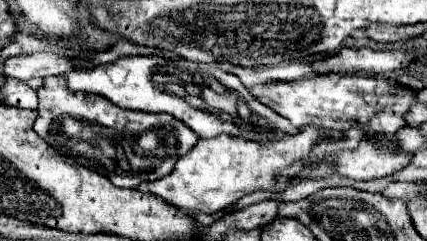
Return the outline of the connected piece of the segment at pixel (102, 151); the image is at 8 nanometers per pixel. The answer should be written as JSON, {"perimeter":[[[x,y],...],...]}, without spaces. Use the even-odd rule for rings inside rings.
{"perimeter":[[[46,77],[44,85],[40,87],[40,105],[38,105],[38,117],[34,123],[34,131],[52,145],[60,155],[74,159],[82,163],[84,167],[102,173],[118,187],[136,187],[144,181],[154,181],[170,173],[178,157],[186,155],[190,147],[196,145],[200,139],[180,121],[166,113],[142,113],[114,107],[108,99],[102,99],[102,95],[82,95],[82,93],[70,93],[66,87],[66,81],[60,77]],[[158,127],[158,147],[154,151],[146,151],[138,145],[138,139],[142,133]]]}

